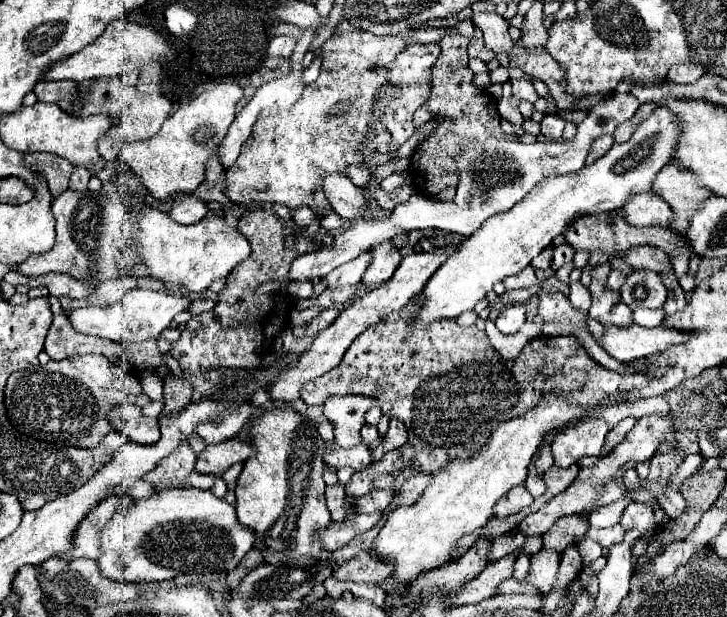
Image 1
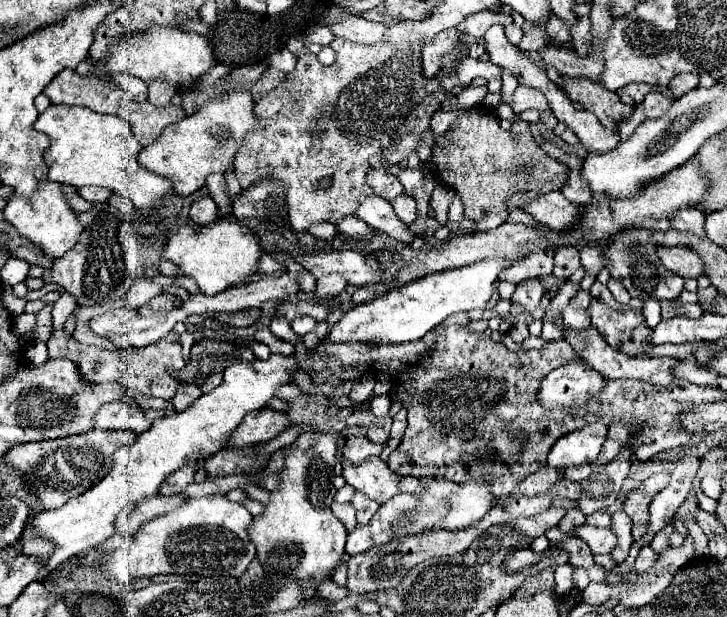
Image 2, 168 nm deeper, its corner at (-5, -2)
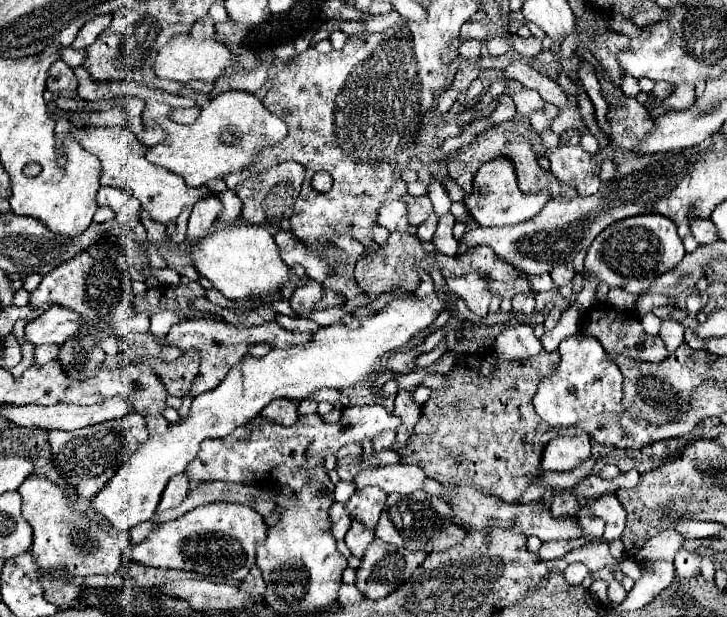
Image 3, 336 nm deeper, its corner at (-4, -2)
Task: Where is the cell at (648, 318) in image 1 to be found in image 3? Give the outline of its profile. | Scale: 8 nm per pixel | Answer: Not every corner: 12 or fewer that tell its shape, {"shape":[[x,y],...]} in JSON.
{"shape":[[653,313],[641,317],[641,325],[647,333],[659,333],[661,319]]}

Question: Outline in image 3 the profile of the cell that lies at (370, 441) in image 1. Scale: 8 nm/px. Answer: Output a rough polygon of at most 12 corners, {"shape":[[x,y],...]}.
{"shape":[[383,431],[373,439],[377,451],[391,449],[395,431]]}

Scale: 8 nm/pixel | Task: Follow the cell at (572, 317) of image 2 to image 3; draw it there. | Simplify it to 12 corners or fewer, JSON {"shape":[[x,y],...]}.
{"shape":[[597,339],[561,341],[535,411],[553,427],[625,411],[623,377]]}

